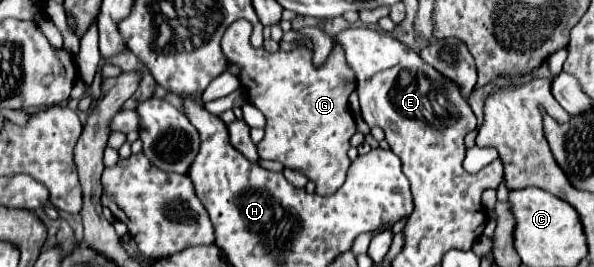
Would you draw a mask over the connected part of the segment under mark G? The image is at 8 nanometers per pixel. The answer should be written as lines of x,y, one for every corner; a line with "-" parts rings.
236,20
226,28
222,36
222,50
230,64
242,66
240,82
248,92
248,100
256,108
260,108
268,120
268,136
264,136
258,142
260,158
278,160
288,168
302,170
310,180
316,182
318,194
334,194
344,184
346,172
350,168
350,158
346,156
346,152
350,148
350,138
356,132
356,120
352,118
350,108
348,108
348,96
356,90
356,76
352,74
344,58
344,50
340,50
340,46
334,46
326,62
320,66
314,66
310,48
270,54
264,48
250,46
250,22
248,20

